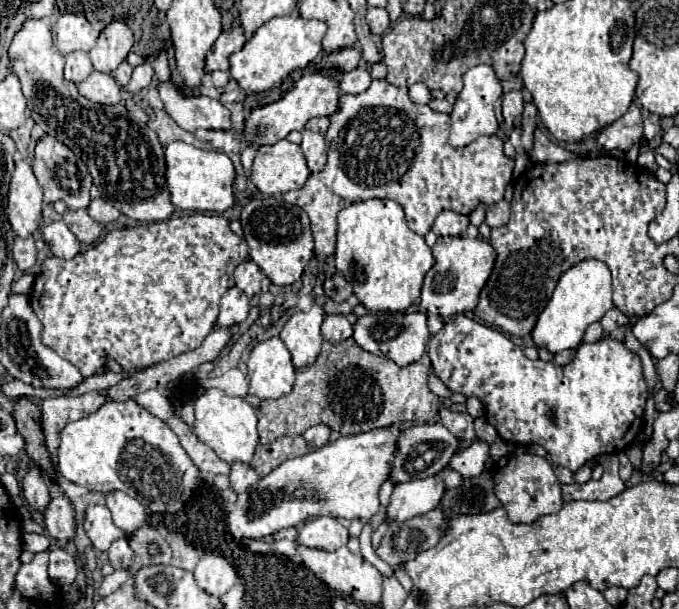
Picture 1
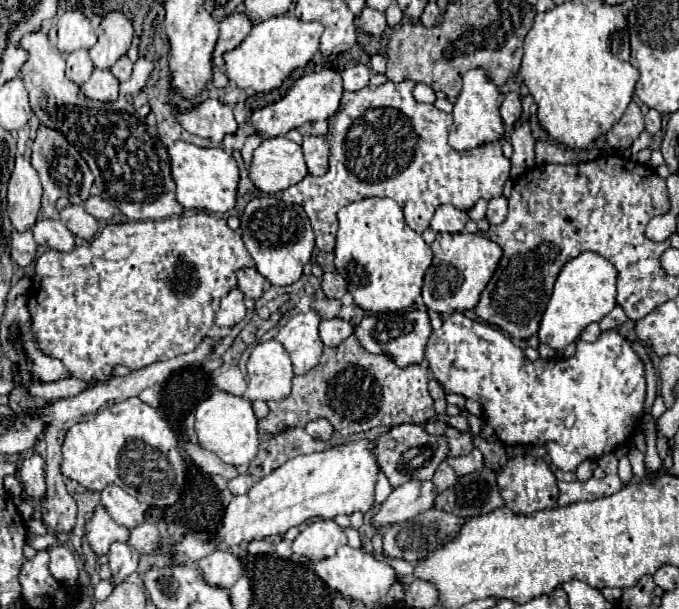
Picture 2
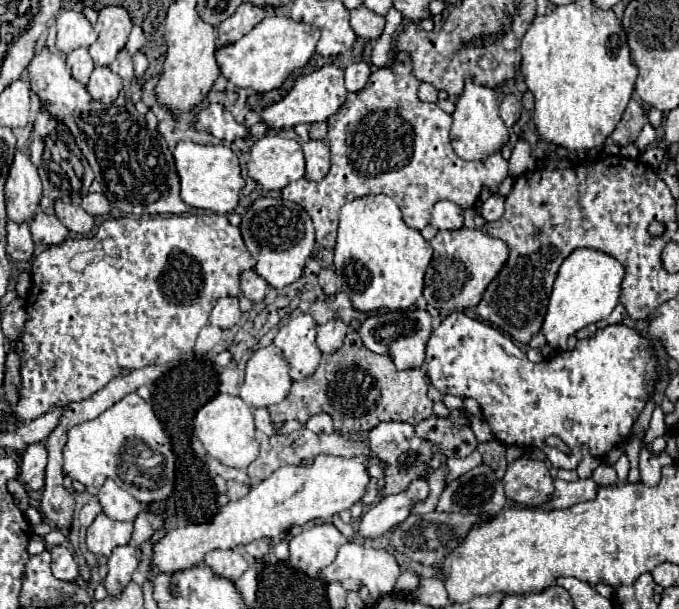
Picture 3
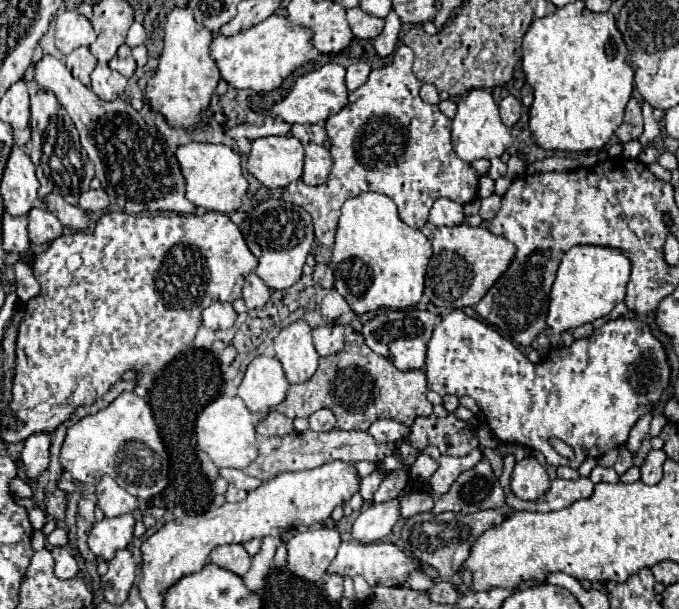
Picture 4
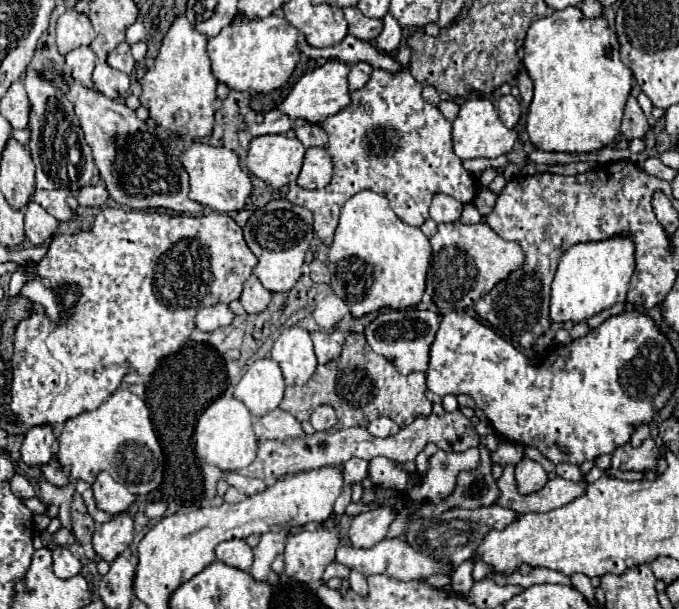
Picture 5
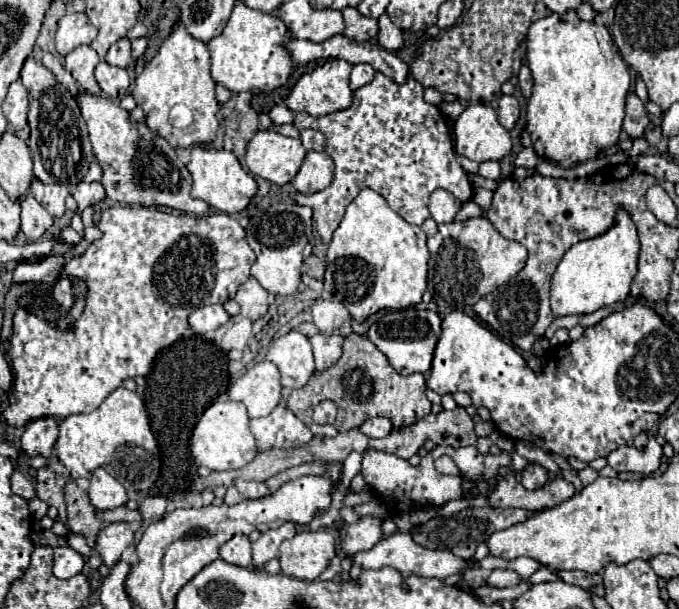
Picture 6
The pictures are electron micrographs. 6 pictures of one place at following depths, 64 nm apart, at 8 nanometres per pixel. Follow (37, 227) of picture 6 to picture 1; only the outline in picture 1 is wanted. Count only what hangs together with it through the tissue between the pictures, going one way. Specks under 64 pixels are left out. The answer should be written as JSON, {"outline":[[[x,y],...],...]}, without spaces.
{"outline":[[[62,220],[54,222],[50,226],[44,226],[42,228],[42,236],[44,236],[46,244],[50,246],[50,250],[52,250],[52,254],[56,258],[70,260],[76,254],[80,254],[80,242],[78,242],[78,238],[70,232],[70,228]]]}

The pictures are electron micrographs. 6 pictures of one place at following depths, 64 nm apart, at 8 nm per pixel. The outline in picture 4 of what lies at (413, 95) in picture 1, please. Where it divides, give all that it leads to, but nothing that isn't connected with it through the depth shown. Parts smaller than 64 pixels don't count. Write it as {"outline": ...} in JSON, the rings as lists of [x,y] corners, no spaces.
{"outline":[[[422,84],[422,90],[420,90],[420,98],[428,104],[438,104],[440,98],[438,98],[438,90],[432,86],[432,84]]]}

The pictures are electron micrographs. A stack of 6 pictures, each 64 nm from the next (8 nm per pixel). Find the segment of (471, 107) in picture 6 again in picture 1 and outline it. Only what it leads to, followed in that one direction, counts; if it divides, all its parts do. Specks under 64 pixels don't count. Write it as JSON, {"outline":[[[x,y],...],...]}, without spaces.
{"outline":[[[478,64],[474,68],[470,68],[464,76],[464,88],[458,94],[456,102],[454,102],[454,110],[452,110],[452,130],[450,130],[450,144],[456,148],[468,146],[470,142],[474,142],[478,136],[482,134],[494,134],[498,128],[498,120],[494,116],[494,104],[498,102],[498,98],[502,96],[502,82],[496,76],[494,68],[488,64]]]}

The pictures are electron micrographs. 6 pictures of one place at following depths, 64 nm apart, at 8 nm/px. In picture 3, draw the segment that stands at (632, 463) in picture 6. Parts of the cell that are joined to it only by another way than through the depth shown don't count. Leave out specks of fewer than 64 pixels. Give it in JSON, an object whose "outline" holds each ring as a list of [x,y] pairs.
{"outline":[[[620,456],[620,460],[614,464],[614,470],[618,474],[618,482],[626,484],[628,482],[628,472],[630,472],[630,462],[626,456]]]}

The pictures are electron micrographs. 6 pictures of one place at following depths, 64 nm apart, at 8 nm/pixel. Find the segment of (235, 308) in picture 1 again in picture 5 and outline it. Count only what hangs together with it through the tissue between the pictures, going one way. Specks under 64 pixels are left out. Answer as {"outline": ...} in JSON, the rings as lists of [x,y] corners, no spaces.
{"outline":[[[214,304],[208,308],[202,308],[196,314],[196,328],[204,332],[214,332],[218,328],[230,326],[234,320],[234,312],[228,308],[228,304]]]}

